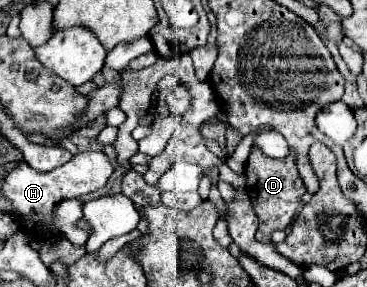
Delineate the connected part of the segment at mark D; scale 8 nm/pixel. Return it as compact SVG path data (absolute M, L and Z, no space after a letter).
M252 147L250 151L250 157L246 161L246 177L248 177L248 193L252 197L256 215L260 219L260 227L256 235L258 235L258 241L268 243L274 231L286 229L292 223L296 209L300 207L300 197L306 193L306 187L296 171L292 153L284 159L272 159L264 155L264 151L258 147Z

